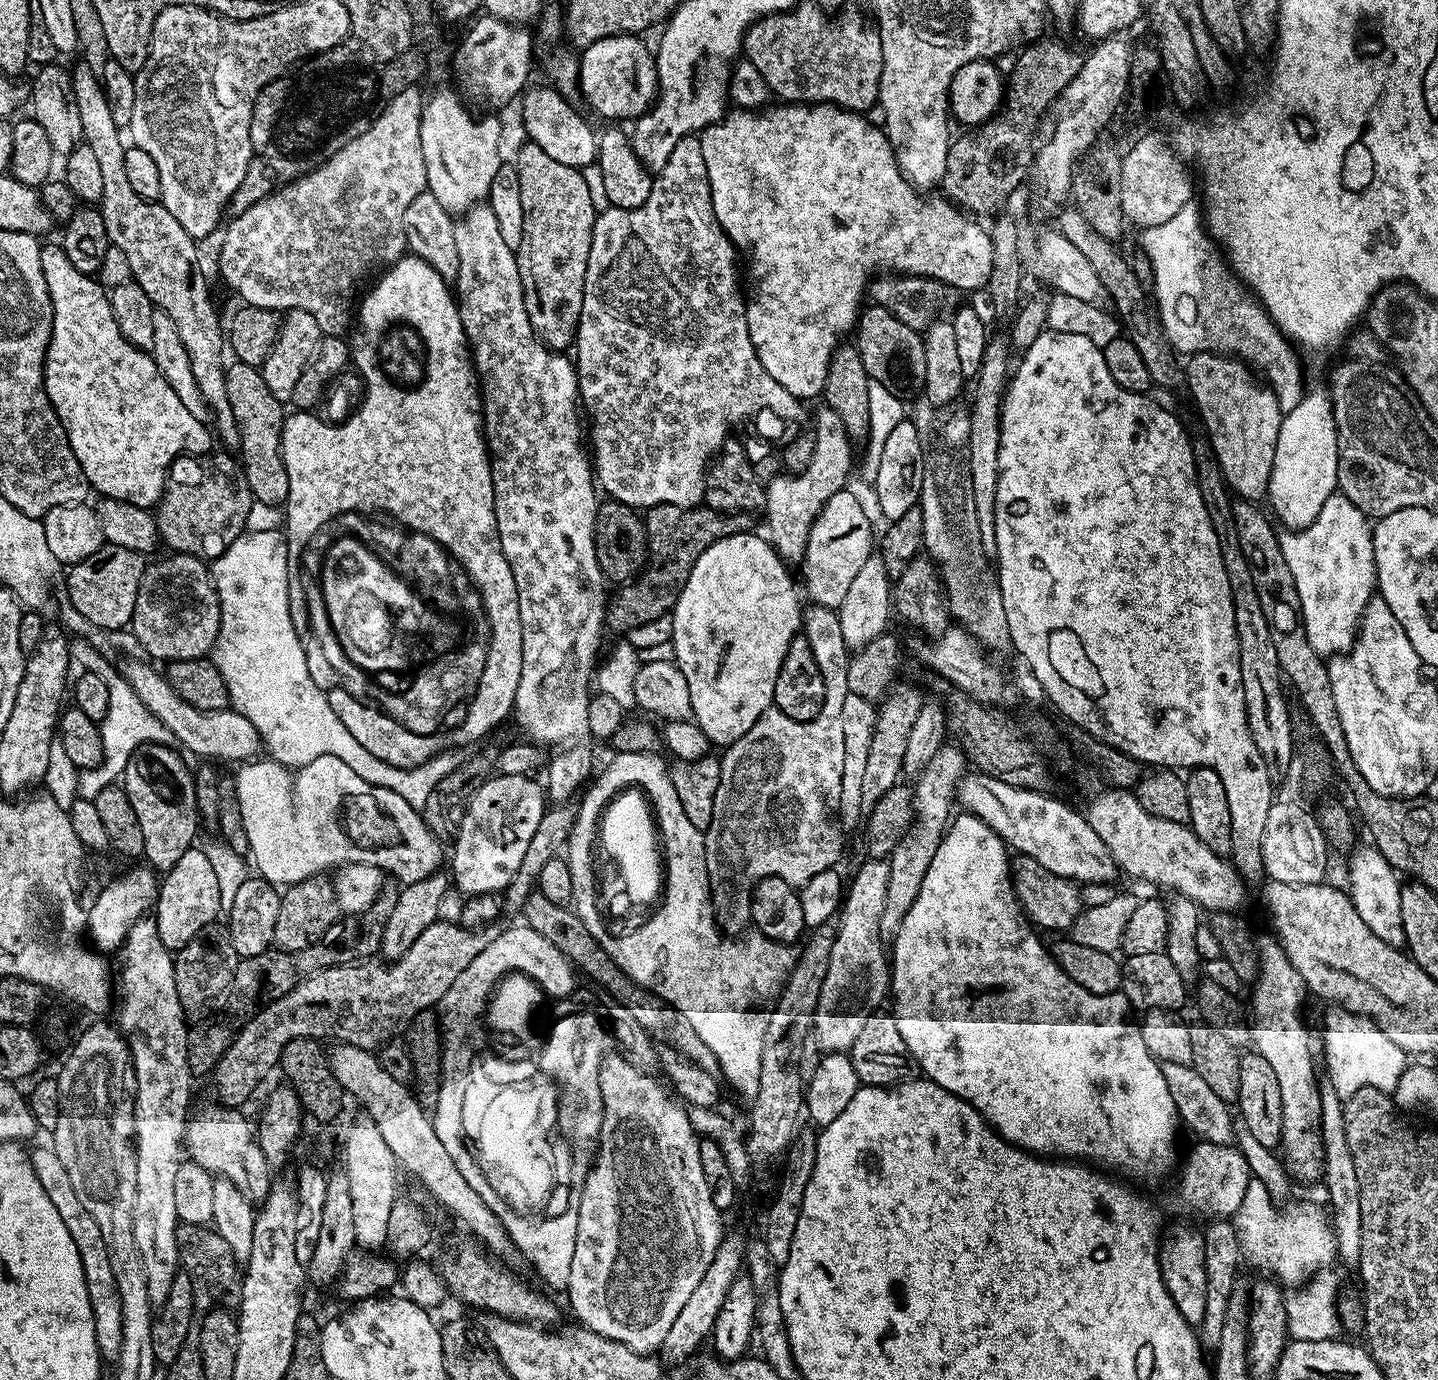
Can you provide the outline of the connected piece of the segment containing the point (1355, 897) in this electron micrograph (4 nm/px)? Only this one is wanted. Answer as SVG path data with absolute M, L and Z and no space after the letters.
M1371 842L1357 843L1347 860L1349 884L1347 887L1350 889L1354 910L1358 910L1358 918L1362 918L1362 922L1366 922L1366 926L1370 926L1370 930L1374 930L1378 938L1382 938L1382 942L1403 949L1405 947L1404 923L1400 893L1402 880L1396 869L1390 866L1390 862L1386 862L1386 858L1382 858L1376 845Z

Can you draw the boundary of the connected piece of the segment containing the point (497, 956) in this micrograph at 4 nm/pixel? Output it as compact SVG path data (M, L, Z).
M520 926L520 928L505 927L498 938L494 938L494 942L490 942L490 946L486 946L486 950L482 950L482 954L478 954L478 958L474 958L474 962L470 962L470 966L466 966L466 970L462 970L462 974L458 974L458 979L454 981L454 986L450 986L450 990L446 990L442 1001L442 1008L445 1008L444 1016L442 1012L442 1062L440 1063L440 1089L438 1090L438 1102L436 1107L431 1109L430 1119L434 1126L434 1134L438 1134L438 1138L442 1142L442 1146L449 1154L460 1154L460 1144L466 1139L464 1135L464 1127L462 1126L462 1102L466 1098L466 1086L468 1079L472 1076L472 1062L474 1053L472 1053L472 1031L476 1028L476 1023L482 1020L486 1009L490 1003L490 997L493 995L494 989L499 985L500 981L509 974L519 974L529 976L540 985L545 993L548 992L552 996L568 996L576 988L577 969L574 965L558 950L557 946L548 942L546 938L536 933L532 928Z

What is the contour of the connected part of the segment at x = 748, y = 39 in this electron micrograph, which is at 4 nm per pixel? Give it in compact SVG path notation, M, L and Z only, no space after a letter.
M797 3L795 8L790 8L786 12L773 12L770 16L762 16L756 23L748 27L744 33L743 55L750 62L754 62L754 66L758 66L758 74L762 74L762 78L766 78L769 93L780 95L779 99L784 102L807 102L809 104L834 104L838 108L846 108L857 114L867 113L867 108L875 109L880 98L880 75L882 74L882 42L880 41L879 31L871 23L868 24L856 12L848 12L844 10L839 13L837 20L831 20L829 13L821 8L819 3L804 4Z

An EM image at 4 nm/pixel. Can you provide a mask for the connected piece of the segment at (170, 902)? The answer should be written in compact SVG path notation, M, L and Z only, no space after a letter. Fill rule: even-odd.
M193 846L174 862L169 872L163 873L160 893L156 899L154 919L158 926L158 938L162 938L169 950L186 947L206 925L221 915L218 898L218 877L210 867L203 847Z

